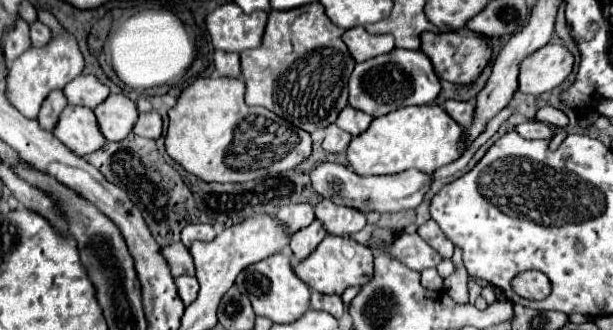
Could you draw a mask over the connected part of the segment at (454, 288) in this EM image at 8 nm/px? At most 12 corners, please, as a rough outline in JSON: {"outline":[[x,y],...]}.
{"outline":[[456,247],[452,261],[458,271],[444,279],[444,291],[454,301],[468,301],[468,275],[462,251]]}

